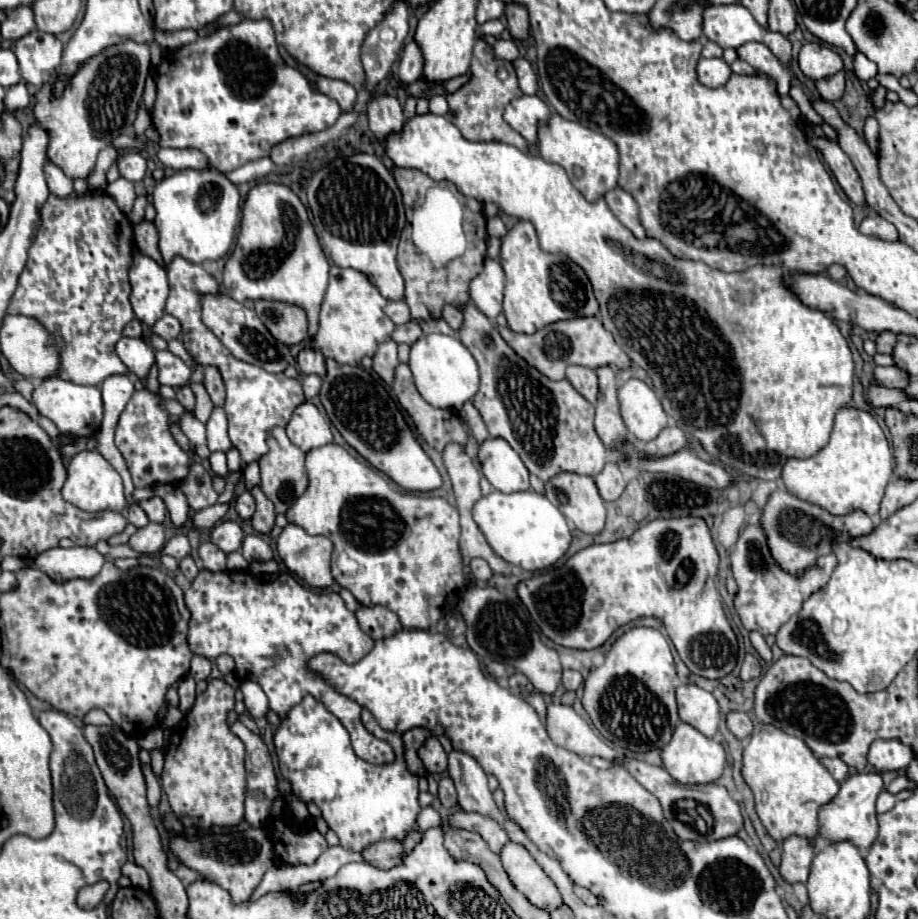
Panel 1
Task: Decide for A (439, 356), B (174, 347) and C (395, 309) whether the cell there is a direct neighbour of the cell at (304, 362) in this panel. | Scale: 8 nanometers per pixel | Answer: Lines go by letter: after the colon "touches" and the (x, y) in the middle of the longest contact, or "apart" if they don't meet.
A: apart
B: apart
C: apart

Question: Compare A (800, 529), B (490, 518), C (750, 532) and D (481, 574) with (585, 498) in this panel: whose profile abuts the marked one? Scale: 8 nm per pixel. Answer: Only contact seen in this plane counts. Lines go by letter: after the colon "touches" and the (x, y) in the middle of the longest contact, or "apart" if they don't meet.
A: apart
B: touches (552, 503)
C: apart
D: apart

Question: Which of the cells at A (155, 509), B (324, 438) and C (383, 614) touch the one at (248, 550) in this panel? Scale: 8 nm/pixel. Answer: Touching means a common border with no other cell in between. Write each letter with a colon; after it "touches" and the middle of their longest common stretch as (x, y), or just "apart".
A: apart
B: apart
C: apart

